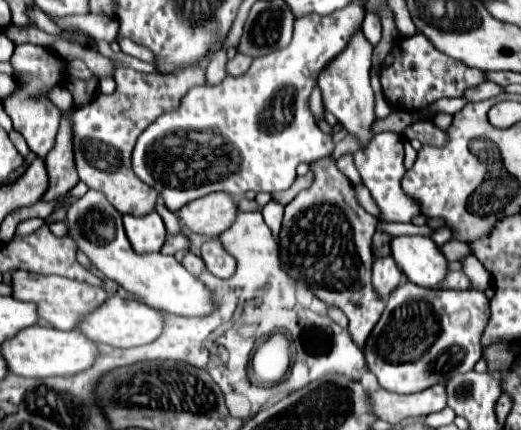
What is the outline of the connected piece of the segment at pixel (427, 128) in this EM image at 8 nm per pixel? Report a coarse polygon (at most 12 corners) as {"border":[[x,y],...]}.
{"border":[[415,121],[403,131],[407,139],[443,145],[445,131],[431,121]]}

